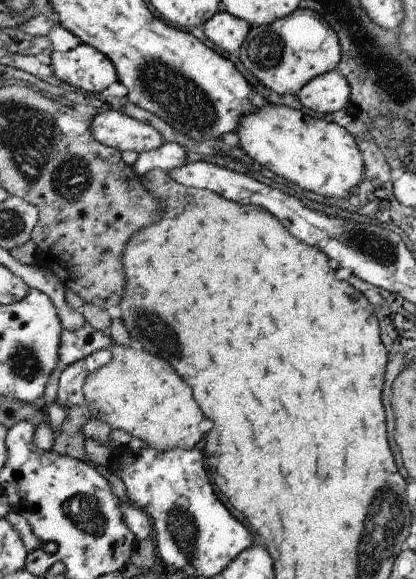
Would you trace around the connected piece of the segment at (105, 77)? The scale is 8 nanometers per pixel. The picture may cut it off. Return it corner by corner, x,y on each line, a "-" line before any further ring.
81,42
67,52
54,50
50,65
63,82
90,94
101,92
118,80
117,68
111,59
95,47

